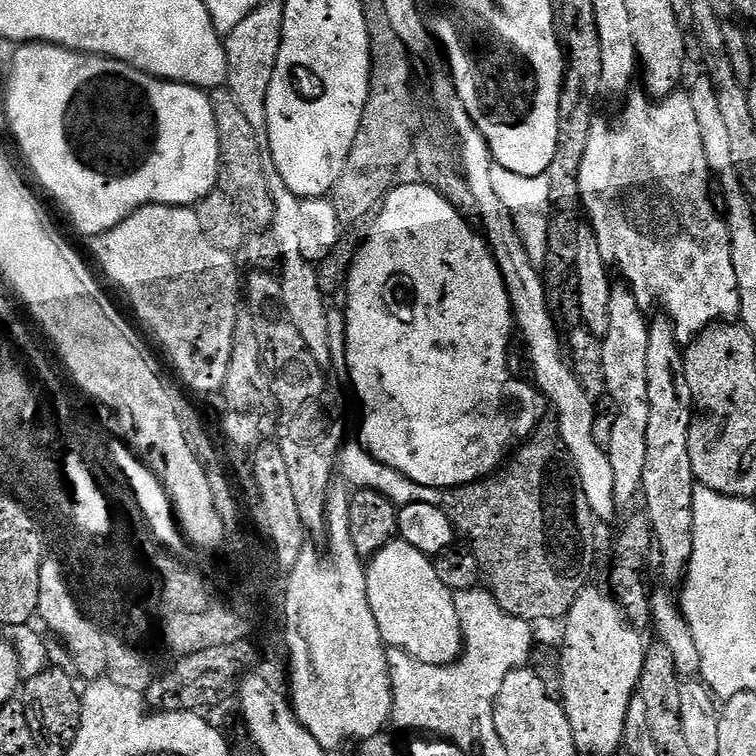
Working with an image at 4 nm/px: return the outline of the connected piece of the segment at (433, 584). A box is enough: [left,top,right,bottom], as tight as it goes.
[366,538,462,664]

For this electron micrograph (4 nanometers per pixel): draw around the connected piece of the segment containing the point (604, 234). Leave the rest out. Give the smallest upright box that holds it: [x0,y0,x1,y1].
[578,90,740,342]

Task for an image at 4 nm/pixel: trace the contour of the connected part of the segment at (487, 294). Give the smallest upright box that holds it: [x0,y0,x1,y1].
[346,184,542,490]

